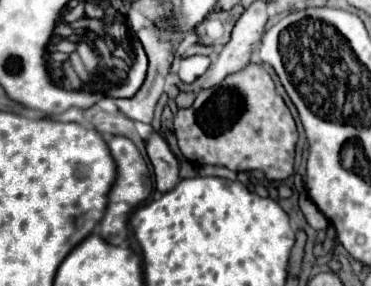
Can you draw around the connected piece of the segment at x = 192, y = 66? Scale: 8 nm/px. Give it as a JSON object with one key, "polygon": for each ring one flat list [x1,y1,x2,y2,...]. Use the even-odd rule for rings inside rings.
{"polygon":[[205,55,181,57,179,59,179,79,183,83,193,83,207,71,207,67,209,67,209,57]]}

